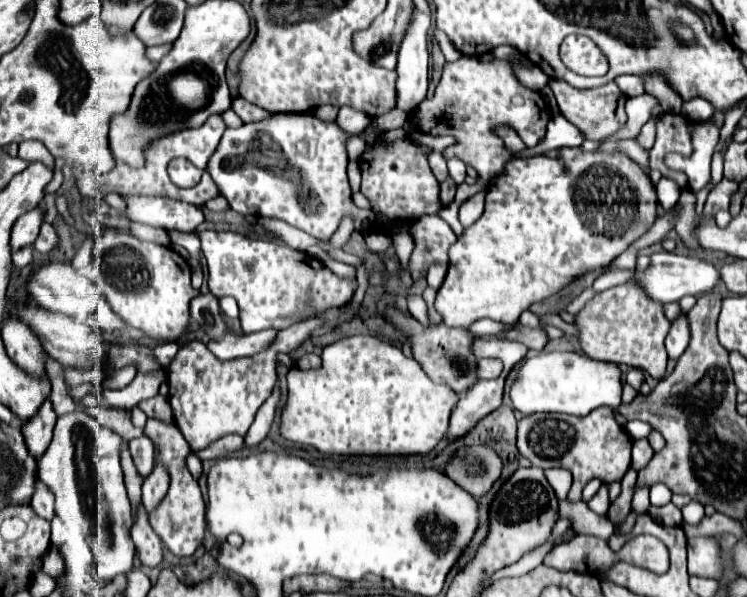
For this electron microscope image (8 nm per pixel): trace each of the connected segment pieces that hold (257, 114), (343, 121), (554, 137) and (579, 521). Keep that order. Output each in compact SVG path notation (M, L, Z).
M241 97L233 99L233 109L235 109L235 113L237 113L245 123L253 123L253 121L267 119L267 117L275 115L275 113L267 113L265 109L257 107L257 105L253 105L253 103L247 103L247 101L241 99Z
M341 107L339 115L337 115L337 125L347 131L347 135L359 135L367 123L371 123L371 119L363 113L363 111L355 111L351 107Z
M555 113L547 125L545 141L535 149L523 149L515 153L514 158L533 157L533 155L541 155L545 151L559 149L559 147L577 147L583 141L585 141L583 133L573 123L567 123L567 119L563 119L561 113Z
M567 499L561 501L559 503L559 519L563 519L563 517L569 517L573 521L573 529L577 533L609 539L615 531L615 525L607 517L601 517L601 515L593 513L591 509L587 509L585 501L579 501L575 505L567 503Z

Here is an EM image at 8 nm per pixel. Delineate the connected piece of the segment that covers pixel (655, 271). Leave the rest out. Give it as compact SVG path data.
M661 251L661 253L653 253L651 255L651 263L645 271L637 271L635 275L635 283L639 283L639 287L643 287L643 291L647 293L649 299L655 299L659 303L671 303L671 301L679 301L685 295L703 295L715 289L715 283L719 279L719 273L713 265L695 259L695 257L683 257L683 255L675 255L669 251Z

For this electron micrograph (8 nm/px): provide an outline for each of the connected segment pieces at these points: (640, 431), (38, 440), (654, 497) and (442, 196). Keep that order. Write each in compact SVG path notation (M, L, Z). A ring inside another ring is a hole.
M629 421L625 429L631 435L631 439L647 439L649 433L653 431L653 427L649 423L645 423L645 421Z
M47 399L41 405L39 413L33 419L29 419L27 423L23 423L25 443L35 459L39 459L39 455L43 455L43 451L47 451L47 443L51 443L55 419L57 419L57 415L51 407L51 401Z
M657 483L657 485L651 487L651 505L665 505L665 503L669 503L671 501L671 495L673 493L669 491L667 485Z
M447 177L445 181L439 183L439 187L441 187L441 191L439 191L439 201L441 201L441 205L449 205L449 203L453 201L453 197L455 197L457 183L455 183L451 177Z

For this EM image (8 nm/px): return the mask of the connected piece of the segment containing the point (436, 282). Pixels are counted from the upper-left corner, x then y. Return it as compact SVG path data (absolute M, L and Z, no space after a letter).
M431 263L429 271L427 271L427 283L429 283L429 287L439 289L443 279L445 279L445 273L447 273L447 269L443 267L443 263Z

